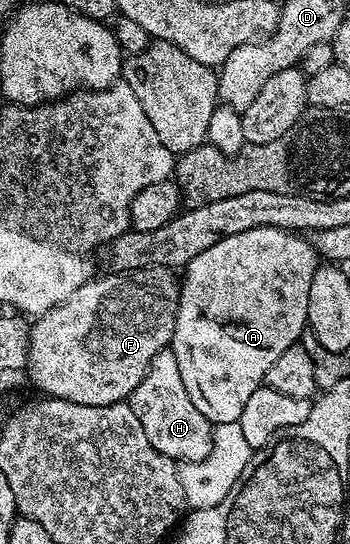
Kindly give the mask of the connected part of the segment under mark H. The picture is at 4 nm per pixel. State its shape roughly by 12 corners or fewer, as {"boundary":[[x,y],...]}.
{"boundary":[[171,349],[128,404],[148,443],[175,463],[202,461],[211,422],[188,399]]}

